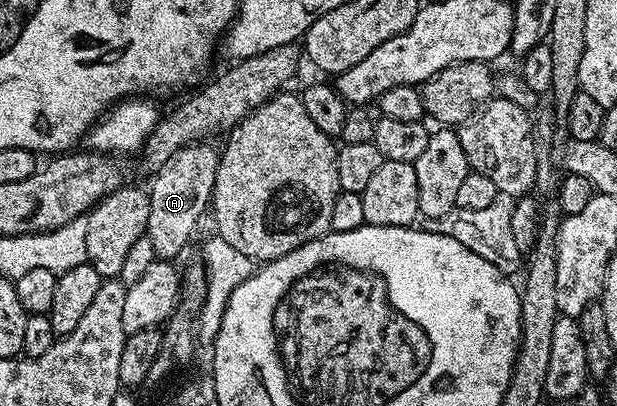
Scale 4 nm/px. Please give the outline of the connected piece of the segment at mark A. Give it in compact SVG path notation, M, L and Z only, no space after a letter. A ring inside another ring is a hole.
M200 148L179 149L172 156L175 165L161 164L153 176L152 187L148 189L150 214L147 220L145 236L150 239L157 260L175 260L190 239L203 211L211 202L216 161ZM196 166L197 169L187 169Z

